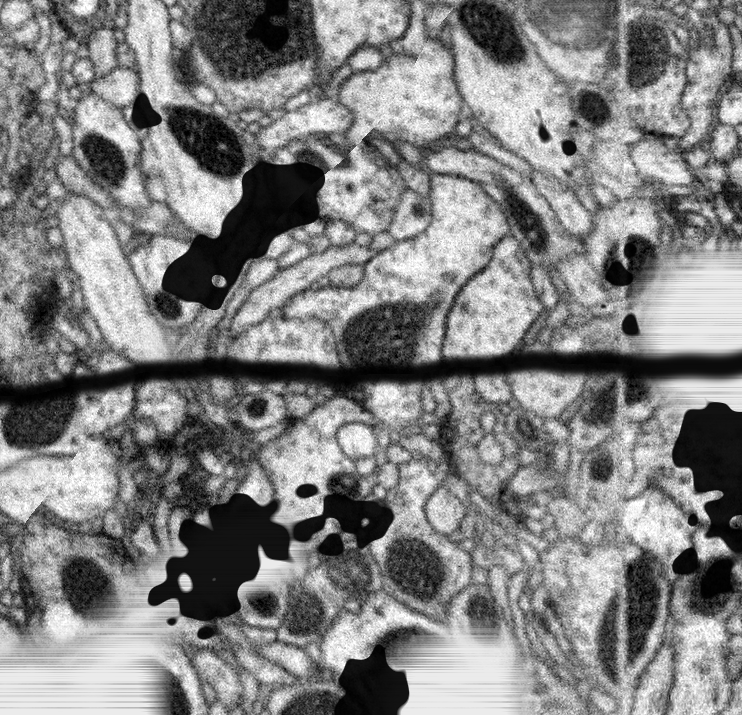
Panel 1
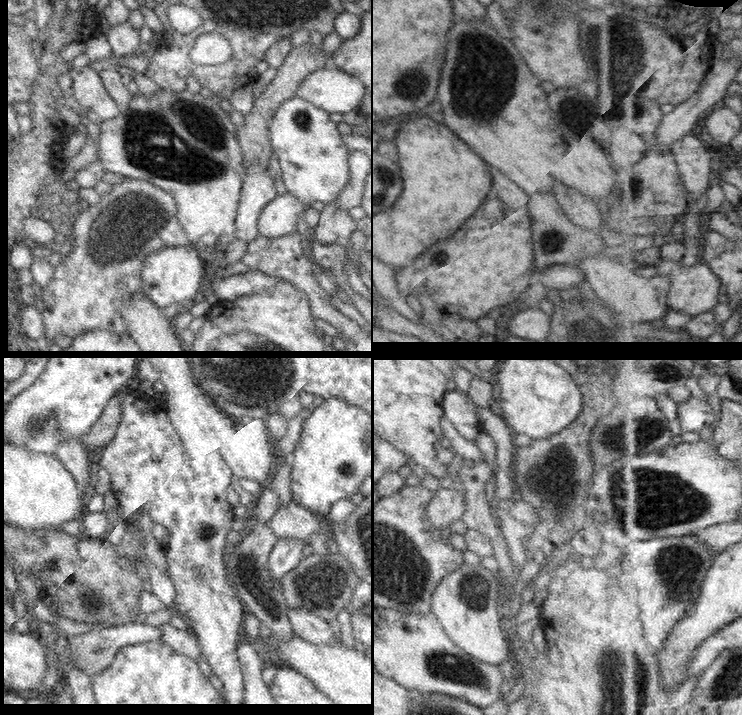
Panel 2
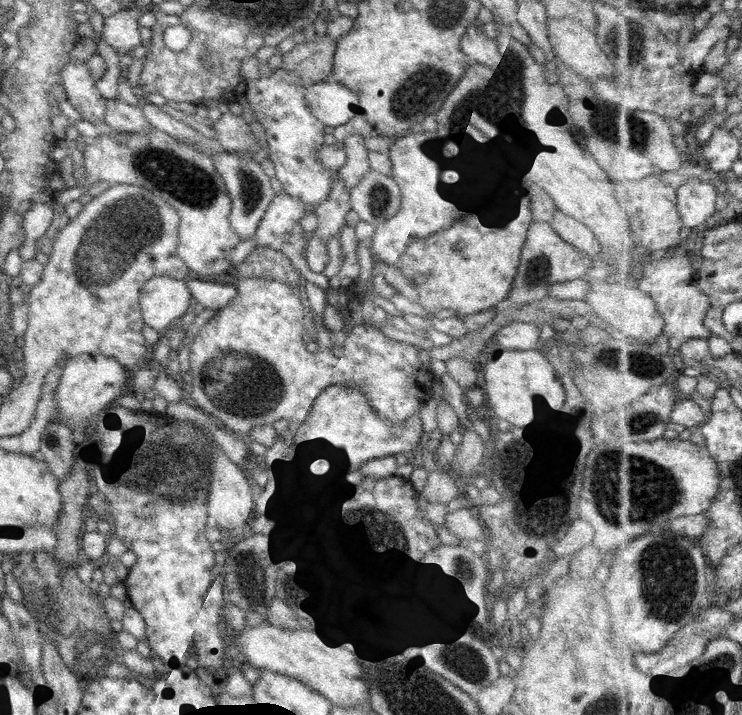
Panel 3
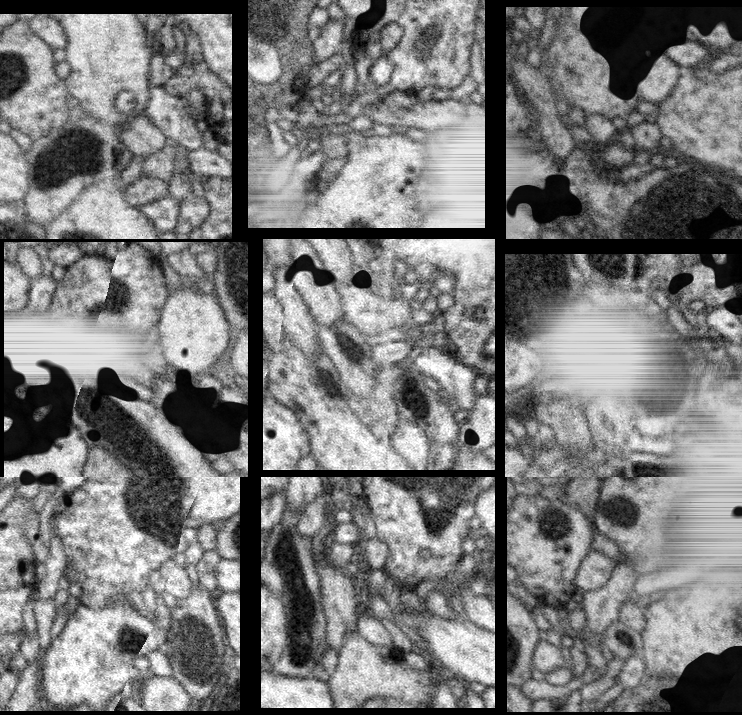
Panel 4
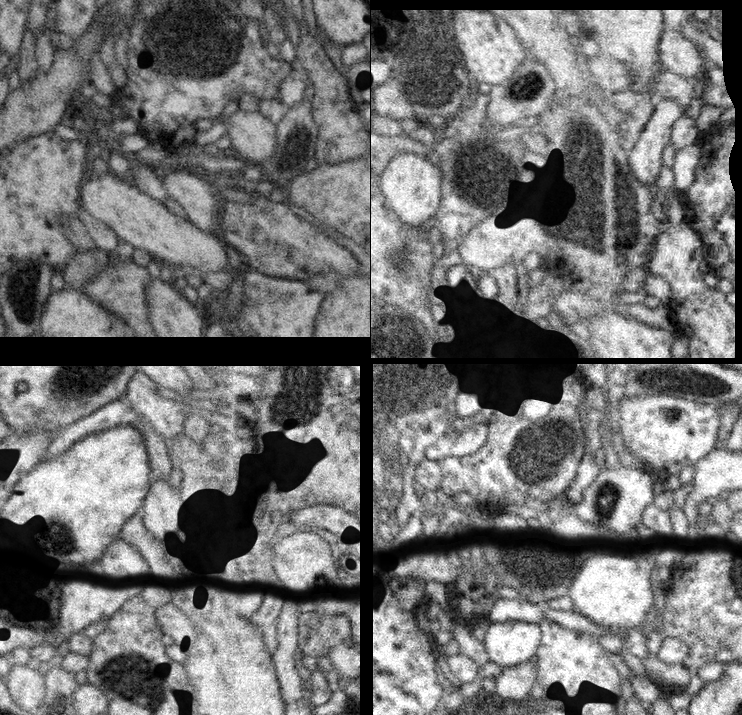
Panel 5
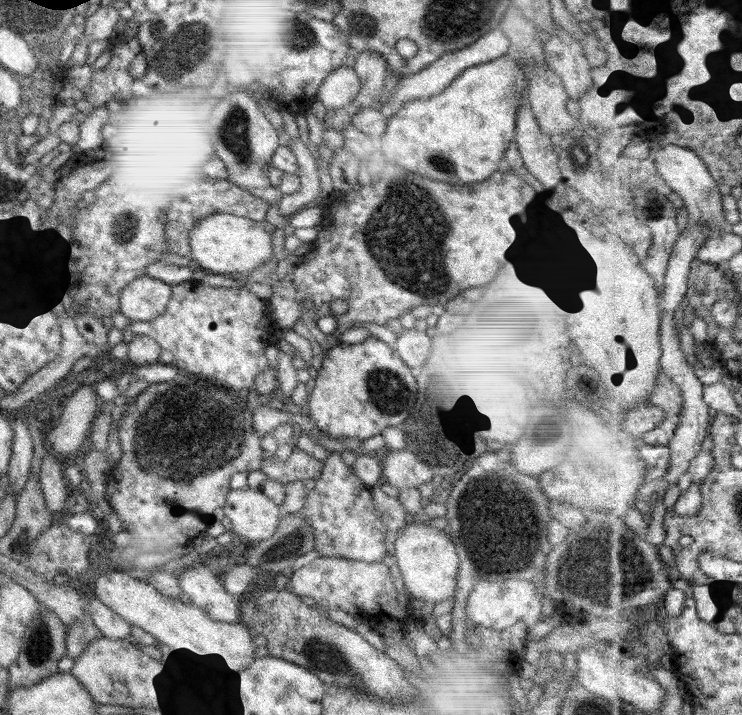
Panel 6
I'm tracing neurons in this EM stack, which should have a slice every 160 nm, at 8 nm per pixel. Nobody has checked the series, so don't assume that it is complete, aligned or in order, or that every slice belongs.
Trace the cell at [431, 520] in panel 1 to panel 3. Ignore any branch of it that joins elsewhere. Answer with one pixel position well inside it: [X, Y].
[441, 487]

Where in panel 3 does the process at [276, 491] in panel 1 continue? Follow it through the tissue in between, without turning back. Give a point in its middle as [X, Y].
[341, 433]

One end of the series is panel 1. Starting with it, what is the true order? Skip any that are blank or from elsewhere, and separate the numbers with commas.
1, 2, 3, 4, 6, 5

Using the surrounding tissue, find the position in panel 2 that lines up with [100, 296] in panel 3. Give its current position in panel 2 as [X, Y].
[104, 282]

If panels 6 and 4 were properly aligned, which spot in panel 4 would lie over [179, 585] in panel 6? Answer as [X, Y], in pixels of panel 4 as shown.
[436, 591]

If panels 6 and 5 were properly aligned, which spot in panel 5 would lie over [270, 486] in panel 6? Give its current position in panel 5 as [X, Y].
[268, 100]

